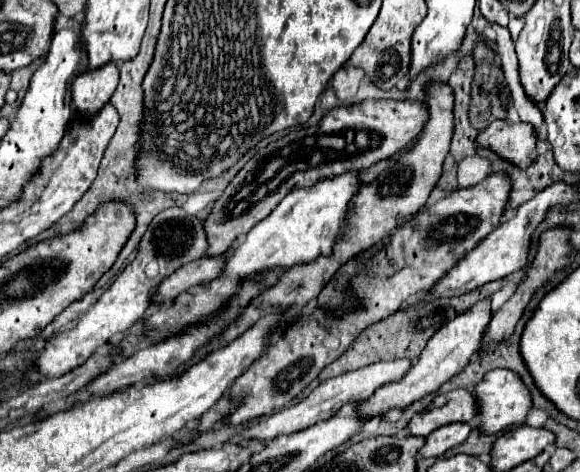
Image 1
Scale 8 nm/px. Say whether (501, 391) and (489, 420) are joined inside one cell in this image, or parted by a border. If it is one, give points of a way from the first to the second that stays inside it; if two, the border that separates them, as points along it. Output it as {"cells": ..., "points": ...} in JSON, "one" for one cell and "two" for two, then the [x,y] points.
{"cells":"one","points":[[489,411]]}

